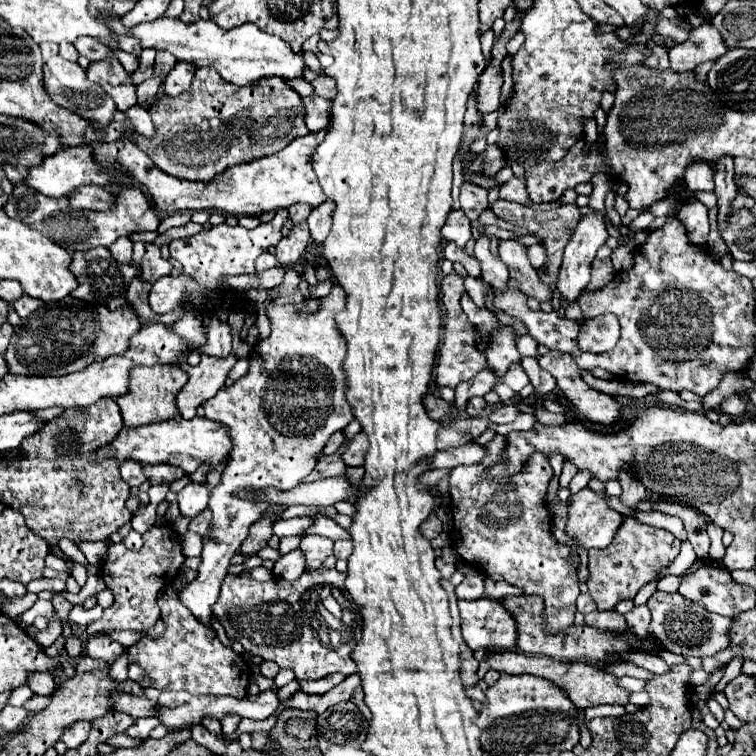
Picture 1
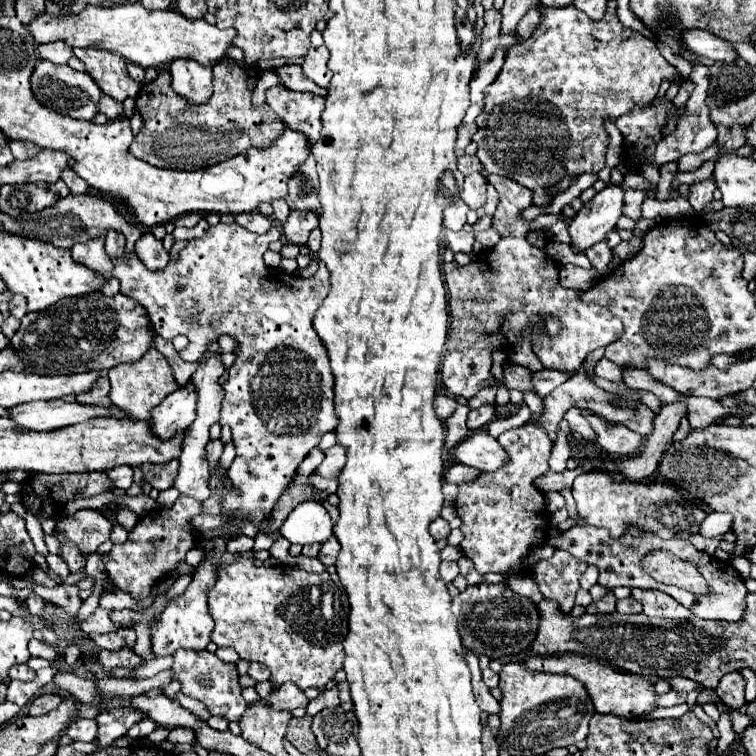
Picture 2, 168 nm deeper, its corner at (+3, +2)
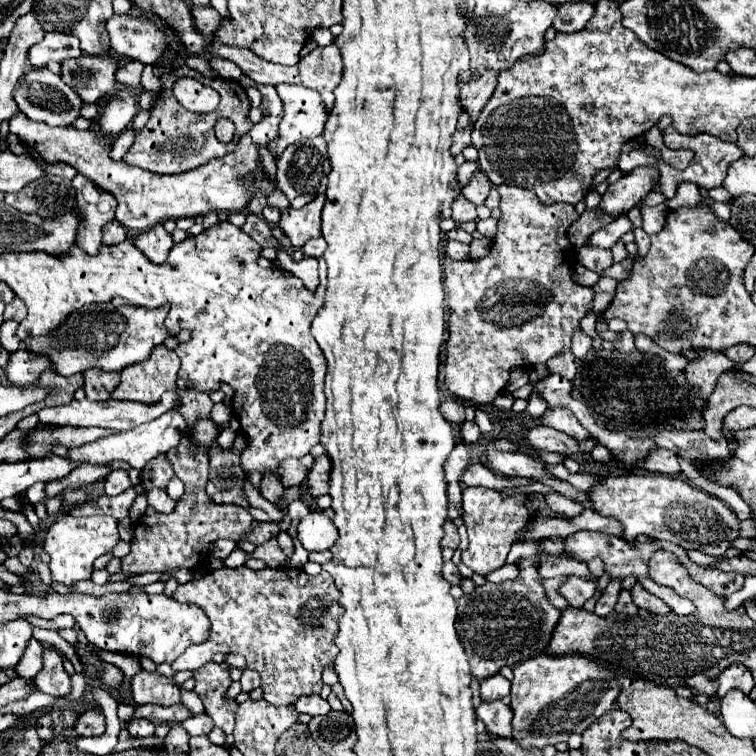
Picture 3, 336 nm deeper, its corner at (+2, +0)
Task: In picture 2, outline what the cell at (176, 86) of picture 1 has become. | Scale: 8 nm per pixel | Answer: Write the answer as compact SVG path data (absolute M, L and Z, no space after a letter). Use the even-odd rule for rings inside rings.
M178 57L170 65L172 87L176 93L192 103L204 103L212 95L212 69L200 65L194 59Z

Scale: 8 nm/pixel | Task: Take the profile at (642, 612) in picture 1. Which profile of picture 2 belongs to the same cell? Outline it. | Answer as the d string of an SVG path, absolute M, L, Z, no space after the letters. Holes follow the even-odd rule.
M628 597L628 599L622 599L622 601L616 603L616 611L618 613L634 613L634 615L638 615L638 613L642 613L642 605L634 597Z

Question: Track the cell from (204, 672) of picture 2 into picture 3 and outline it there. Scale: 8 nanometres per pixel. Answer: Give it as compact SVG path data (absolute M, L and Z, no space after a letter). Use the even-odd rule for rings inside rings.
M207 663L205 667L195 671L195 693L201 697L205 711L213 717L215 725L225 731L225 735L233 733L233 721L237 703L235 699L225 699L225 691L229 689L229 665L227 663Z

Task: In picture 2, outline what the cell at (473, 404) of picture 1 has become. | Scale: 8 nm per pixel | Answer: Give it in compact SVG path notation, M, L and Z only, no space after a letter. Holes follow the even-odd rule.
M482 405L478 409L472 409L468 415L468 429L480 429L494 417L494 405Z

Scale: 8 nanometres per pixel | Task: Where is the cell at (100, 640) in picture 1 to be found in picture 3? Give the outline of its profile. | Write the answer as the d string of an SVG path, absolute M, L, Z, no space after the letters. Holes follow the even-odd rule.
M139 671L131 681L131 689L137 705L145 705L145 703L175 705L181 701L179 687L173 683L173 679L163 677L159 673Z

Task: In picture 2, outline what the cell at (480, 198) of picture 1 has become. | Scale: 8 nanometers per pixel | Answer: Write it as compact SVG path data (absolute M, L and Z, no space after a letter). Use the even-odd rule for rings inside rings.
M480 173L468 175L464 179L460 197L470 209L480 209L484 205L484 201L486 201L486 177L480 175Z

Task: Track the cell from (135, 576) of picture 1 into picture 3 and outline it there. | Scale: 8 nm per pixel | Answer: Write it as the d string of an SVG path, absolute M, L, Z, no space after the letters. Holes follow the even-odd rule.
M185 435L177 447L165 453L175 477L185 485L185 495L177 501L173 513L151 513L145 515L135 525L135 535L131 541L131 553L123 559L123 573L147 573L147 571L167 571L175 567L195 569L201 563L201 555L209 551L213 541L233 539L249 541L261 545L279 535L277 523L257 523L251 513L239 505L217 505L205 493L207 475L209 475L209 449L197 443L193 437Z

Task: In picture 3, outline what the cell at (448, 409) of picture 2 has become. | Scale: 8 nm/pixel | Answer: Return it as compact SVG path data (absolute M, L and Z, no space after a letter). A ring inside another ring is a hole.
M455 399L443 401L441 407L439 407L439 411L441 411L441 415L443 415L449 423L453 423L453 425L465 423L465 407L463 407L461 401L455 401Z

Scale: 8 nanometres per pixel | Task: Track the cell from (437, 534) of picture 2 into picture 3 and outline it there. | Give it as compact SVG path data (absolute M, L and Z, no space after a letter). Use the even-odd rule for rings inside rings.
M445 521L443 525L445 529L445 537L441 539L441 547L451 547L451 549L457 549L459 547L459 533L457 533L457 527L453 525L453 521Z

